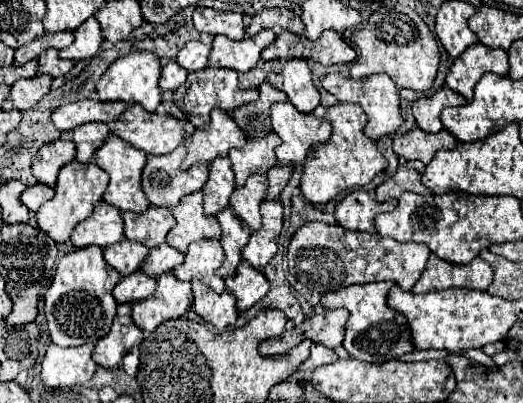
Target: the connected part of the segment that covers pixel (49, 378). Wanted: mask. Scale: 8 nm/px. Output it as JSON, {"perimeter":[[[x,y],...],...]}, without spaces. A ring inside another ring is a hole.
{"perimeter":[[[93,343],[79,347],[49,345],[41,361],[41,379],[47,387],[73,387],[87,383],[97,363],[93,363]]]}

